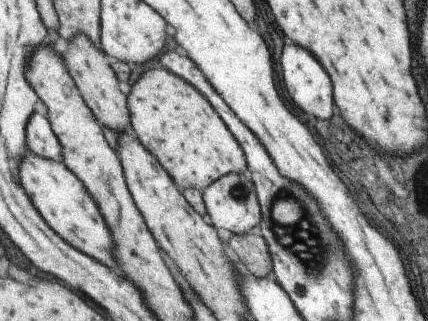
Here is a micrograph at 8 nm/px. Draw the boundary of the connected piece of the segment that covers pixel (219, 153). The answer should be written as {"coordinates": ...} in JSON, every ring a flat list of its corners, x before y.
{"coordinates":[[155,68,143,73,128,95,128,108,131,114,130,124,138,139,169,172,181,192,185,189,204,192,222,177,249,169,243,148,207,98,186,79,180,78,168,69]]}

